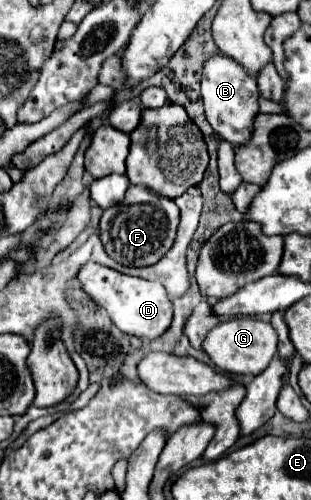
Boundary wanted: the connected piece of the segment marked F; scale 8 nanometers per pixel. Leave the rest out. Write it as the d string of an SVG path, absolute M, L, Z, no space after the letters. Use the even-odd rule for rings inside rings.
M129 186L121 204L107 208L99 222L99 238L105 252L119 264L143 268L159 262L171 250L179 224L179 208L171 198L159 196L143 186Z

